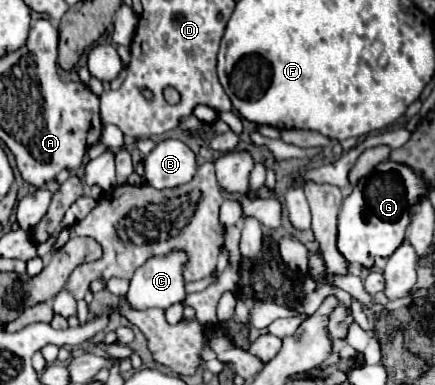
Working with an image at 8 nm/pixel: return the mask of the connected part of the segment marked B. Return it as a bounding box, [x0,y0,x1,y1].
[144,139,196,189]

